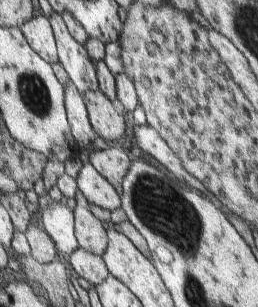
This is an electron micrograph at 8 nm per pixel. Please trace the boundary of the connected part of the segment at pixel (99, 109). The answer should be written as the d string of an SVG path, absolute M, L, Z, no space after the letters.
M101 89L86 91L84 100L88 107L94 130L106 141L125 144L127 121L114 101Z

